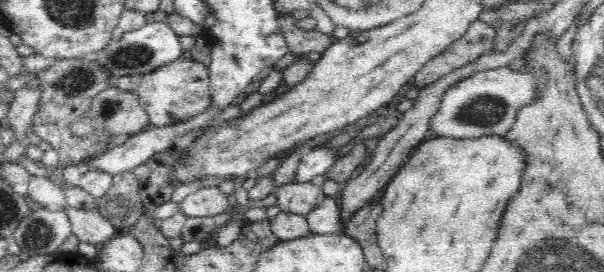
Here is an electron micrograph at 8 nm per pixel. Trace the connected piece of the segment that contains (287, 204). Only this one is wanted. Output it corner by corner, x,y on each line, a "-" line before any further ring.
290,183
276,188
275,198
277,198
280,212
300,214
306,217
311,210
323,204
325,194
321,186
312,183

